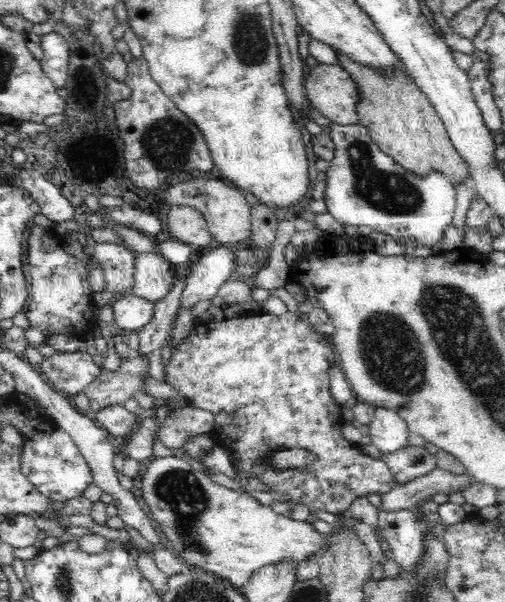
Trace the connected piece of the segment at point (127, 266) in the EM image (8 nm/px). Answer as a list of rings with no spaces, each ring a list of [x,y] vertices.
[[[96,242],[92,256],[102,265],[105,275],[105,290],[91,293],[91,301],[96,309],[108,305],[116,293],[131,293],[134,287],[134,254],[122,244]]]

